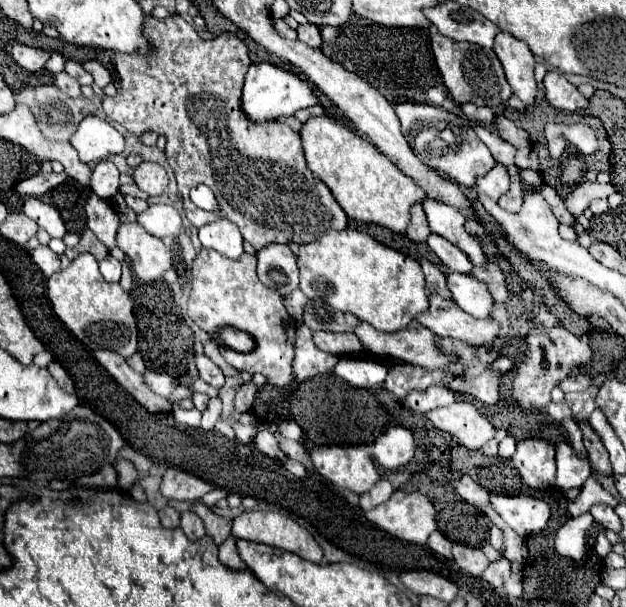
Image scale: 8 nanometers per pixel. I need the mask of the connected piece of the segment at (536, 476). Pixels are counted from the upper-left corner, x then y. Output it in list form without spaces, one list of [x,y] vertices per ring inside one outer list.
[[[544,439],[518,441],[512,457],[524,485],[530,489],[550,489],[556,485],[556,449]]]

